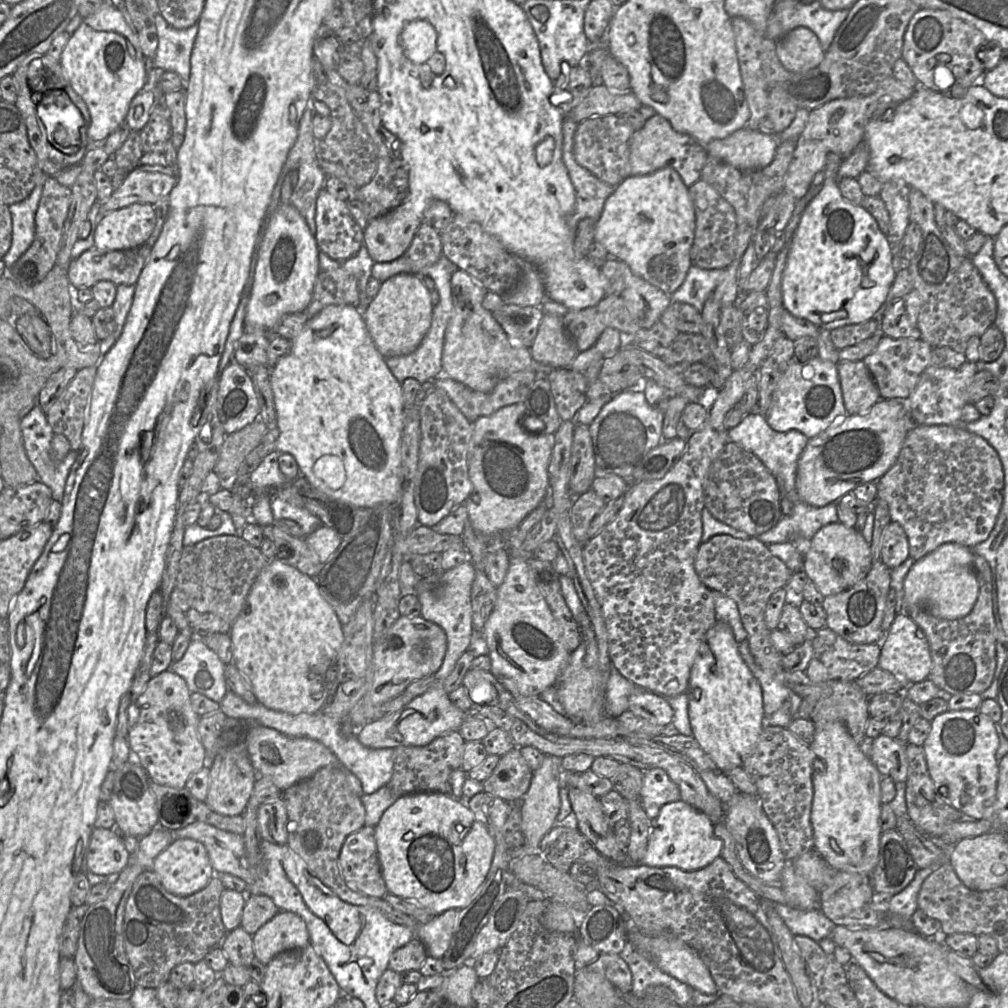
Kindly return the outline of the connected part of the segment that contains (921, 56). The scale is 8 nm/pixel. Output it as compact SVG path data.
M919 9L910 19L903 38L903 47L901 59L903 59L919 85L939 93L947 93L947 90L941 90L934 82L935 72L939 68L948 69L954 76L954 81L958 81L960 87L969 88L972 85L979 84L980 79L986 70L977 58L978 48L986 41L983 34L968 25L964 21L953 17L949 12L934 9Z

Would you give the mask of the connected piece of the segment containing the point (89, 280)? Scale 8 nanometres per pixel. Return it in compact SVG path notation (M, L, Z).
M146 243L124 250L103 251L95 247L72 259L67 269L70 284L79 289L92 288L101 280L118 285L136 285L151 247Z

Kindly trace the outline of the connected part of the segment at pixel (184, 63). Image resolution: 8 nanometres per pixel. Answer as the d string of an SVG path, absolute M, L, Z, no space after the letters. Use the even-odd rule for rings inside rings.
M153 8L152 13L155 15L155 26L158 36L158 45L153 57L153 64L155 68L161 68L178 74L183 88L186 89L190 77L190 57L198 32L198 24L195 23L186 29L175 29L166 22L160 13L156 14Z

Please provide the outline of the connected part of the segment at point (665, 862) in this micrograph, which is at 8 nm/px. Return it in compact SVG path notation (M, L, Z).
M676 801L661 807L653 822L648 845L640 864L649 867L677 867L684 871L705 868L721 855L723 842L714 833L714 825L701 811Z

